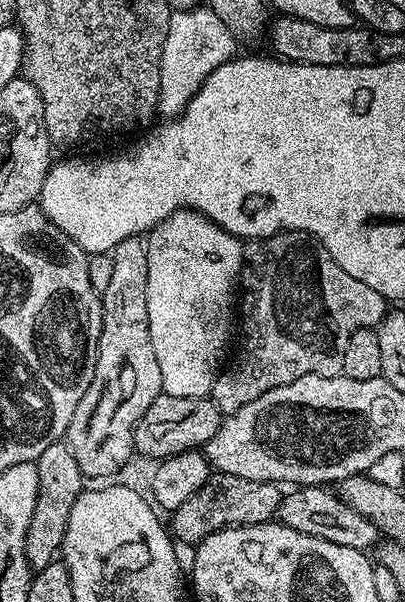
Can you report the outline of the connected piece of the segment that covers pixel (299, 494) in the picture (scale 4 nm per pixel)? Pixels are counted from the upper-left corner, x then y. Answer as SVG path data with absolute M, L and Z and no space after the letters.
M298 486L291 492L283 493L282 503L276 515L277 521L288 528L296 528L296 532L305 532L307 536L316 536L316 540L328 540L332 544L340 544L348 548L366 552L379 541L378 530L356 508L348 508L344 500L338 497L333 489L321 486Z

